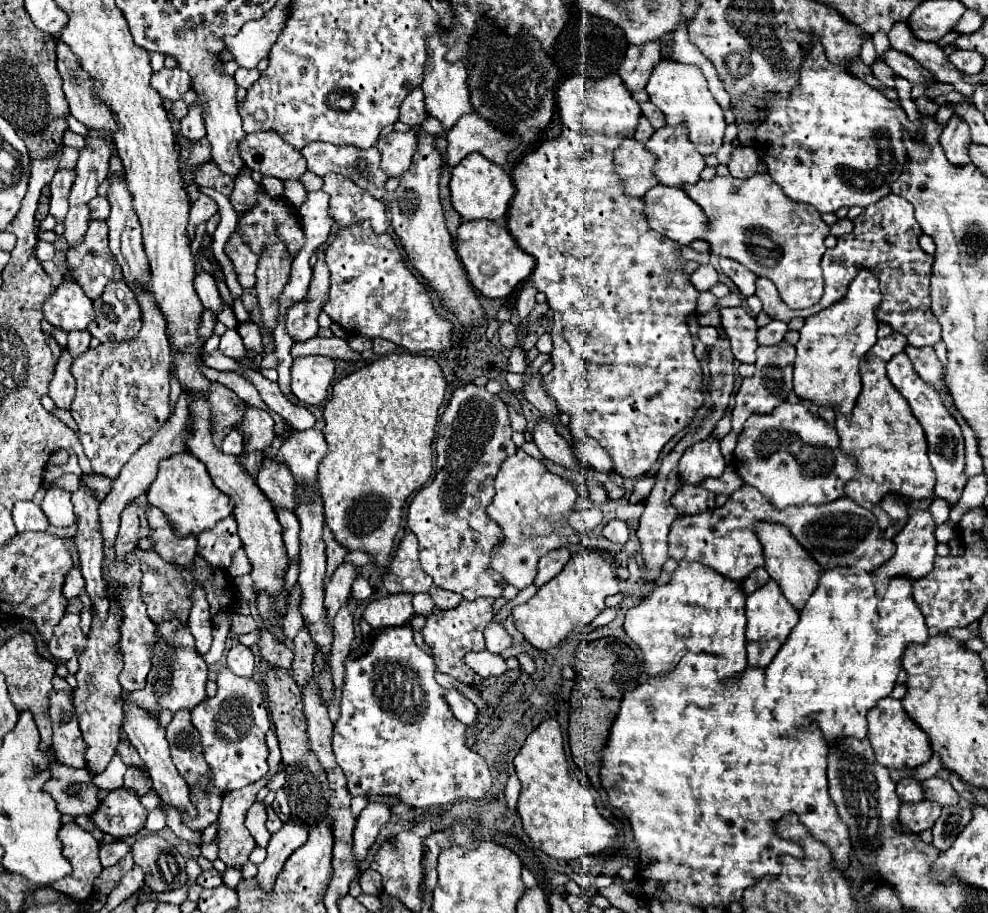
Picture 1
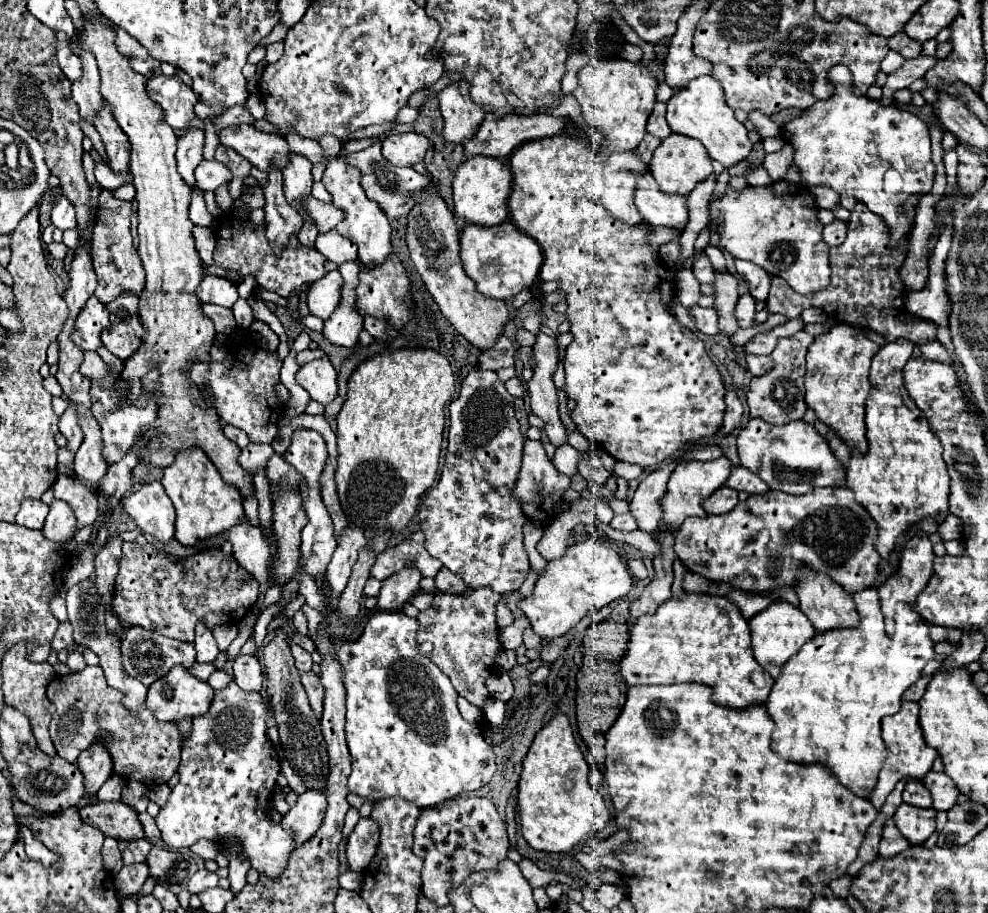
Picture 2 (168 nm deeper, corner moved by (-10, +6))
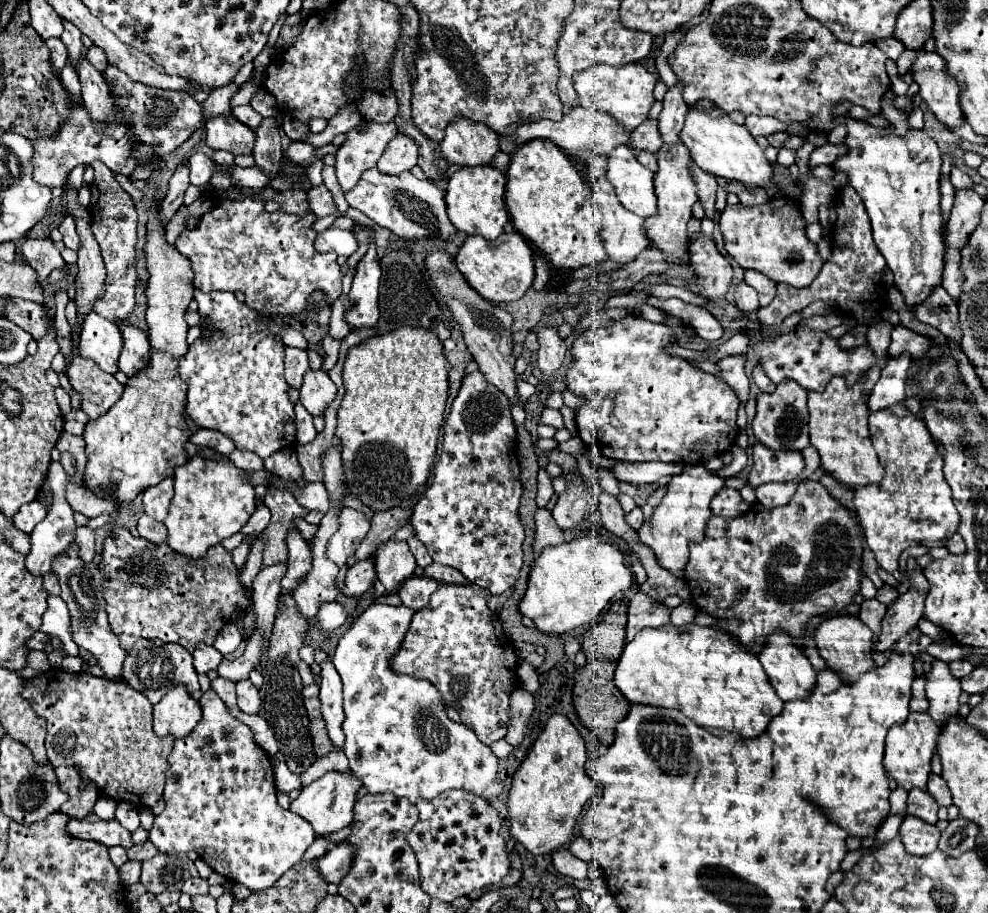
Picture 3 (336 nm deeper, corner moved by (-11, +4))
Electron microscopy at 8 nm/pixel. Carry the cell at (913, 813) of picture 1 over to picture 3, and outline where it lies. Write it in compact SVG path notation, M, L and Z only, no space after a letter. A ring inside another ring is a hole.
M905 817L901 825L901 841L905 849L913 855L929 855L937 849L939 843L939 829L935 825L927 825L915 817Z

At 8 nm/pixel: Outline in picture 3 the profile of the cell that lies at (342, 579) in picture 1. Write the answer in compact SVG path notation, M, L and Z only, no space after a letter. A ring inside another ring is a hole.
M343 507L339 517L339 531L331 537L327 547L329 559L337 563L337 567L343 567L347 559L357 551L367 531L369 531L369 521L365 519L365 515L357 509Z

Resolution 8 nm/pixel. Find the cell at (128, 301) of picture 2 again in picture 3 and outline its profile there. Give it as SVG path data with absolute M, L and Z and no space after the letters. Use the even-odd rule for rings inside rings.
M119 323L119 329L125 341L121 355L119 355L119 369L127 377L135 377L139 371L143 371L149 365L149 359L151 359L149 341L141 329L135 329L131 325Z

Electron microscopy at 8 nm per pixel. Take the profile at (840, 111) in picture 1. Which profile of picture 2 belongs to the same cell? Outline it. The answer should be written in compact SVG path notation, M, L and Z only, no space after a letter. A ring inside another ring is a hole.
M832 69L832 71L830 71L830 79L832 79L832 83L834 83L834 87L836 87L836 89L834 89L834 95L832 95L830 99L826 99L826 101L818 101L818 103L810 105L808 109L802 111L800 117L796 117L796 119L792 119L790 123L784 125L784 129L786 129L786 133L788 133L788 139L786 139L786 141L788 141L788 143L792 145L792 149L794 149L794 165L796 165L798 171L800 171L800 183L806 185L806 187L828 185L828 187L834 189L836 193L848 193L848 195L852 195L856 201L862 201L870 211L874 211L876 215L884 217L886 225L888 225L890 231L892 231L892 245L898 245L900 239L910 231L910 221L908 221L906 217L902 217L900 209L896 209L896 207L902 207L902 203L906 201L908 195L912 195L912 193L920 193L920 195L922 195L922 193L928 193L928 191L932 189L934 165L932 165L932 159L930 159L930 133L928 133L928 125L926 125L922 119L918 119L914 113L910 113L910 111L906 111L906 109L902 109L902 107L898 107L898 105L882 105L882 101L870 99L870 97L866 97L866 95L856 95L856 93L854 93L854 85L852 85L852 73L850 73L848 69L840 69L838 73L834 73L834 69Z

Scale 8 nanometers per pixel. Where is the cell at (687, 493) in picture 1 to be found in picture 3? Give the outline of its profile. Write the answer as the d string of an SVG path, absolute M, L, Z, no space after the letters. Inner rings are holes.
M723 487L711 501L713 515L721 515L721 517L739 517L739 515L747 513L747 509L749 509L749 505L743 501L743 497L737 489Z

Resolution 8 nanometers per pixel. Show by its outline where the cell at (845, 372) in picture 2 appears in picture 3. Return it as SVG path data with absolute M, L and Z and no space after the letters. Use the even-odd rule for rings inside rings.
M835 377L823 393L809 393L809 435L811 445L821 457L821 469L849 489L863 485L877 487L883 477L881 463L869 439L867 417L869 407L861 393L861 383L849 389L843 377Z

